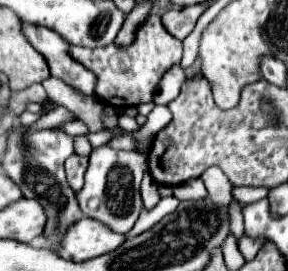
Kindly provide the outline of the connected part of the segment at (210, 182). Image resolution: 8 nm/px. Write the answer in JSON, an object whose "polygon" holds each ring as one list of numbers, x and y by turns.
{"polygon":[[209,167,203,175,201,175,207,191,209,191,209,199,219,205,219,207,227,207,231,203,231,183,225,177,225,173,219,167]]}

